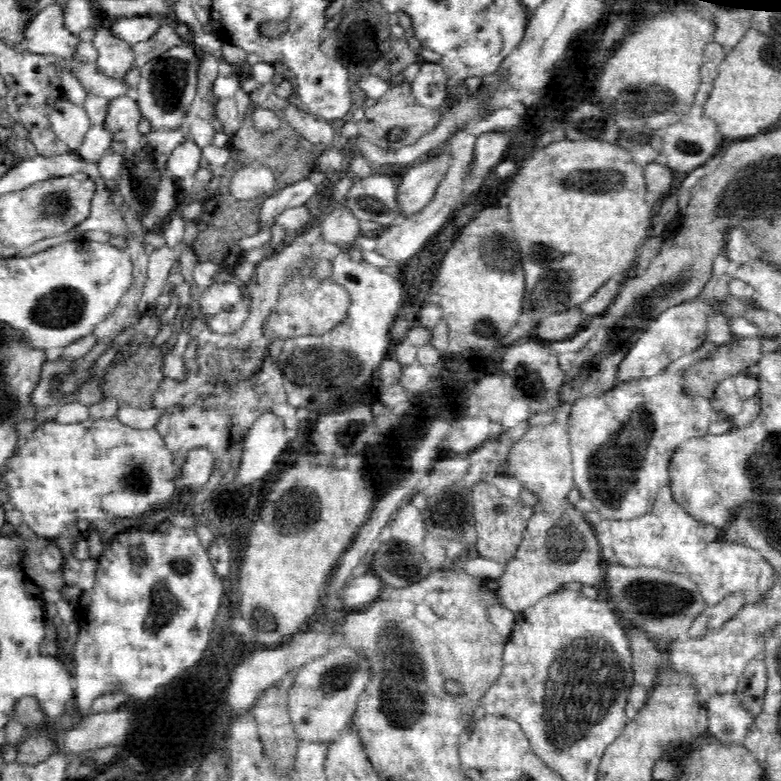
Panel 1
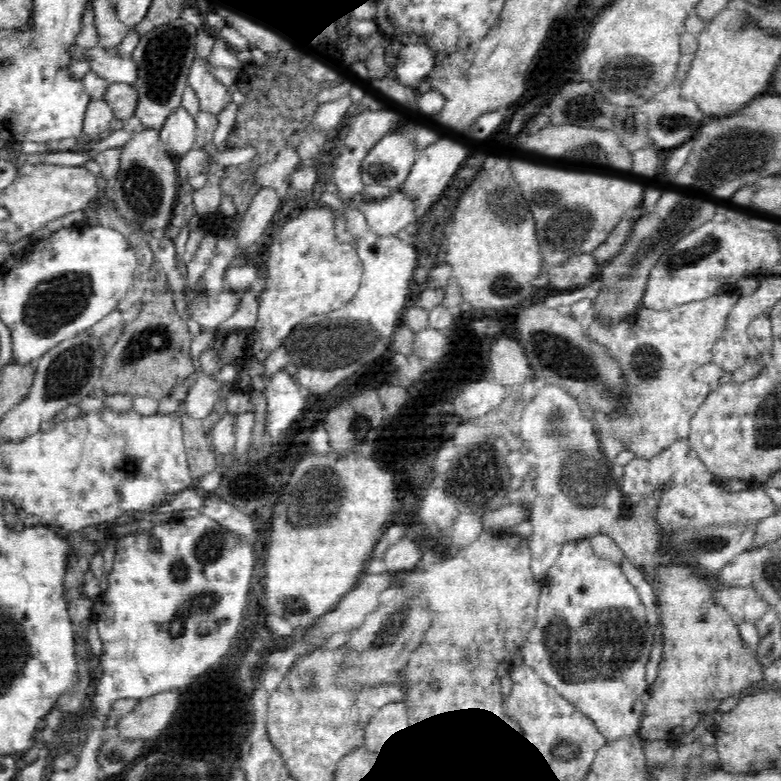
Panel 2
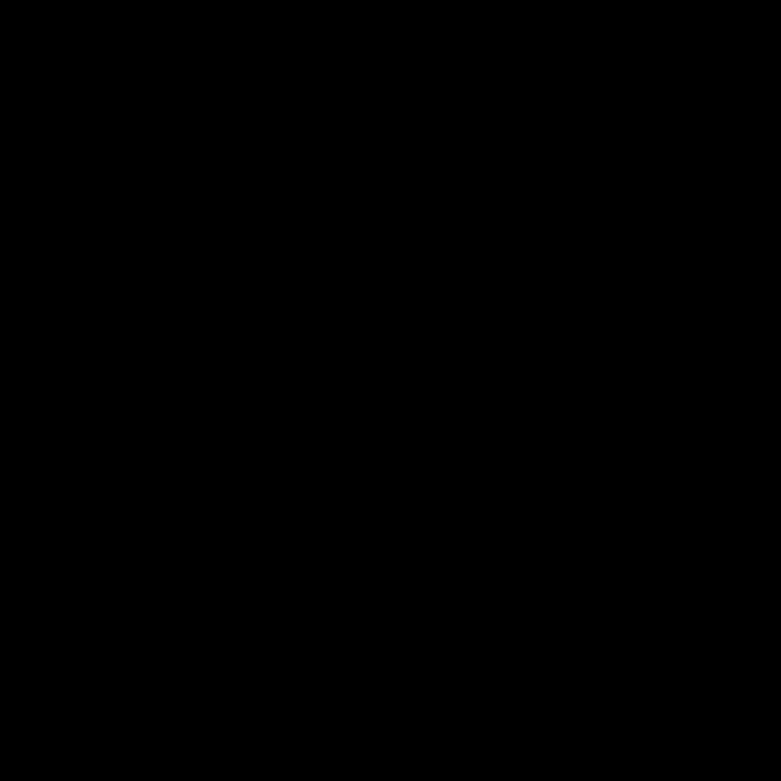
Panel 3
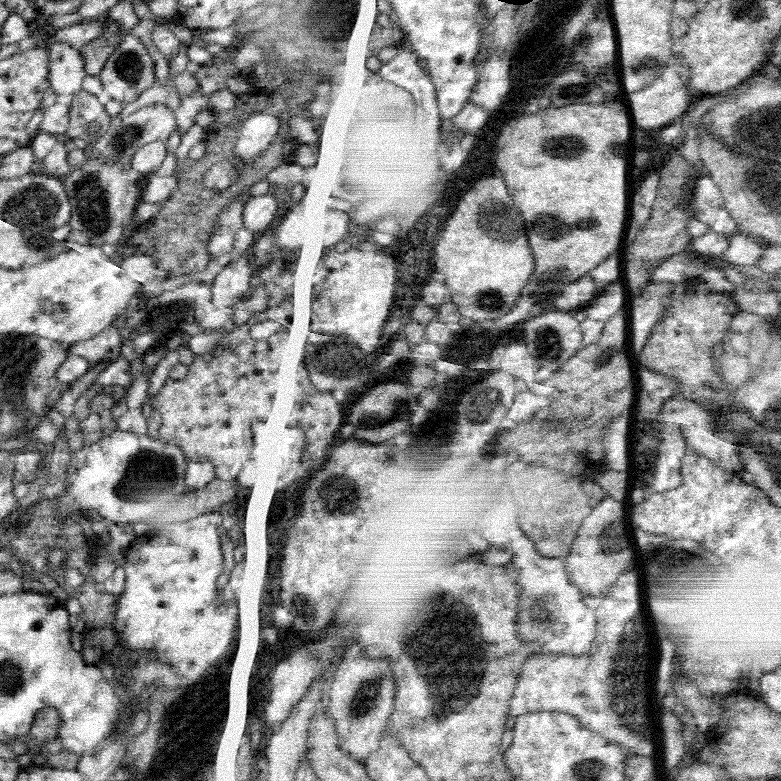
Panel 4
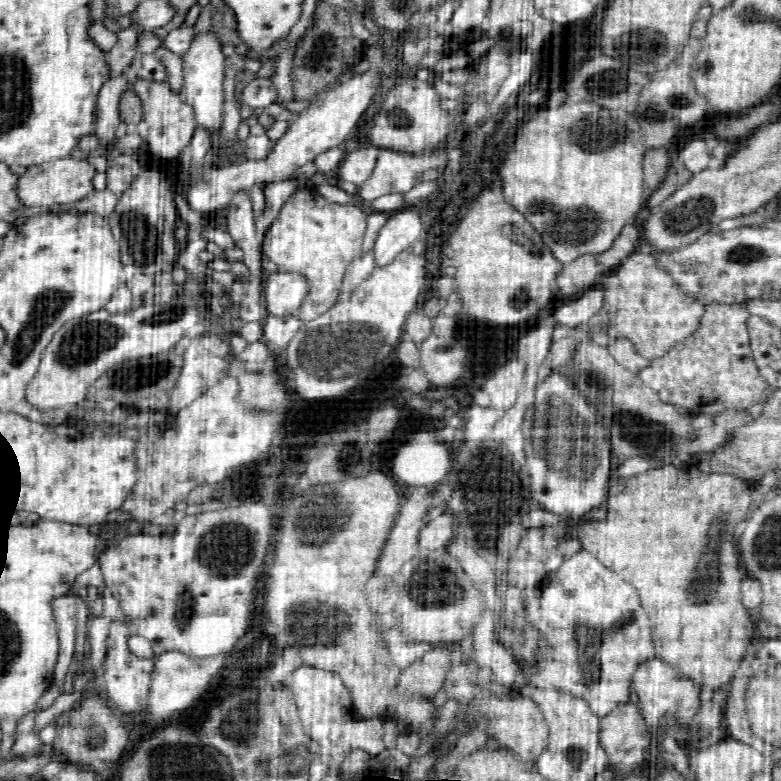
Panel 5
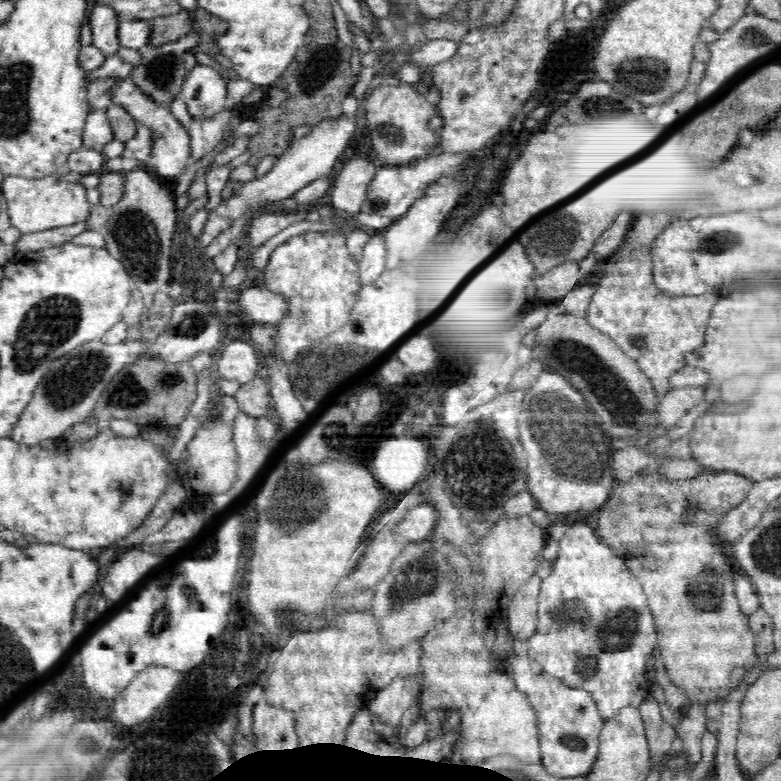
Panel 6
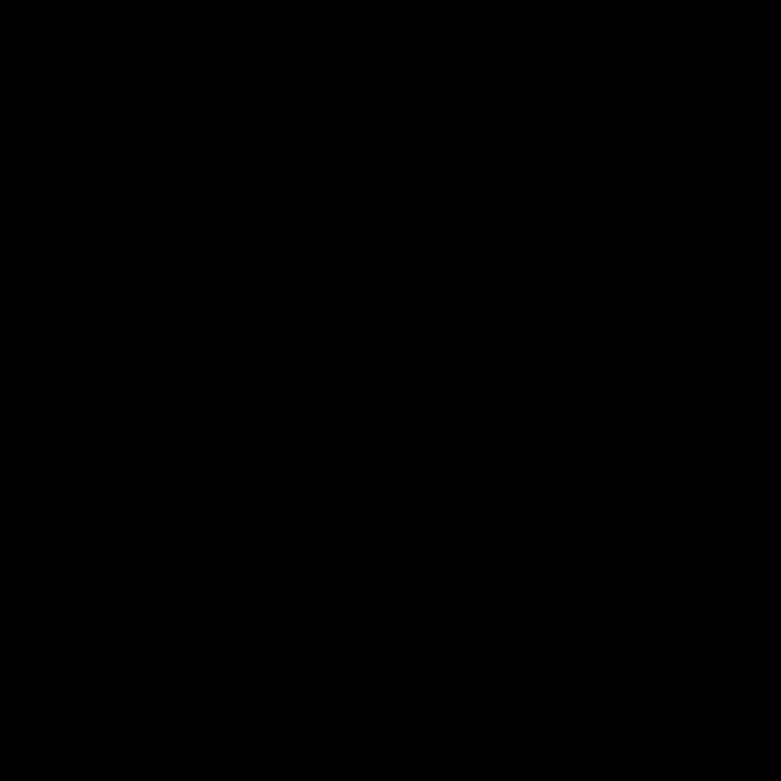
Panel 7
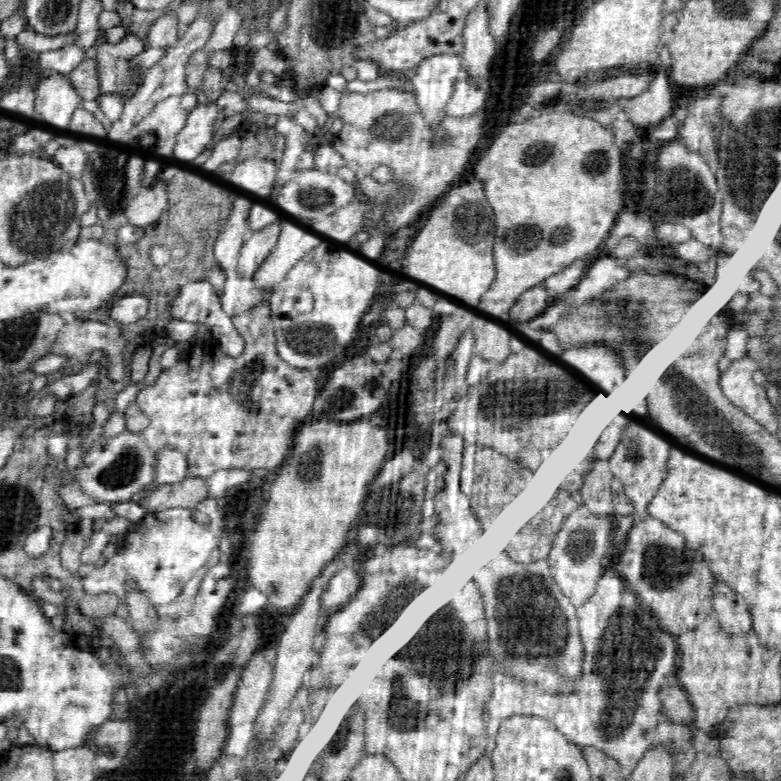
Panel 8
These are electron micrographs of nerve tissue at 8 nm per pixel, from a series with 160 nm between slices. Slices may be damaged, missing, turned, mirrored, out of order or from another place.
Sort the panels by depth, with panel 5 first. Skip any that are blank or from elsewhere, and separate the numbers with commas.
5, 6, 2, 1, 4, 8

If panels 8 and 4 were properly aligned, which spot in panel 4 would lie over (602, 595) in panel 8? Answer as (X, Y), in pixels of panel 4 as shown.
(631, 602)

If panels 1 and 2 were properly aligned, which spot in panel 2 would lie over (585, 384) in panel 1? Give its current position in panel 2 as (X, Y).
(595, 338)

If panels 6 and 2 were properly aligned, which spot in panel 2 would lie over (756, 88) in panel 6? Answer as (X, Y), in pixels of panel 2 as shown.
(756, 128)

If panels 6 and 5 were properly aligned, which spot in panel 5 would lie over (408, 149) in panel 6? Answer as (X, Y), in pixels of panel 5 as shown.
(407, 131)

